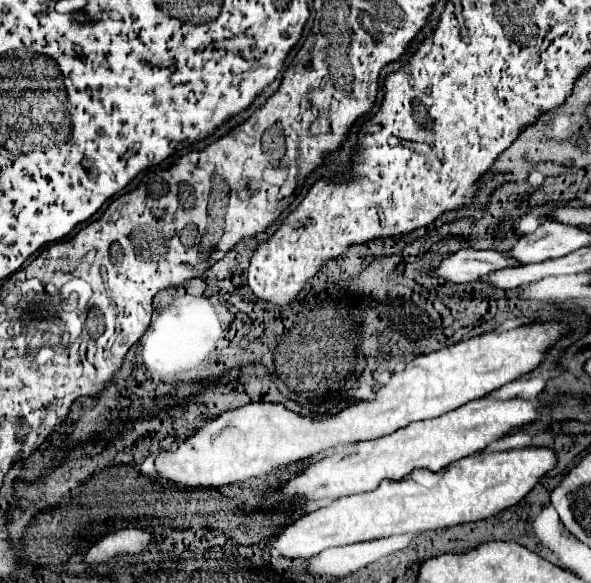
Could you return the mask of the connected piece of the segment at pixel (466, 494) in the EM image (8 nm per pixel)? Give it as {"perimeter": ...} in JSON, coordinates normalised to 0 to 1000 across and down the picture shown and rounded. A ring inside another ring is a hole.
{"perimeter":[[[883,767],[795,780],[775,794],[765,794],[745,811],[707,804],[677,825],[646,825],[633,842],[579,852],[514,883],[474,911],[464,928],[453,931],[453,945],[487,959],[521,959],[555,938],[579,938],[660,918],[714,914],[826,890],[860,870],[876,866],[941,798],[944,784],[937,770]]]}

